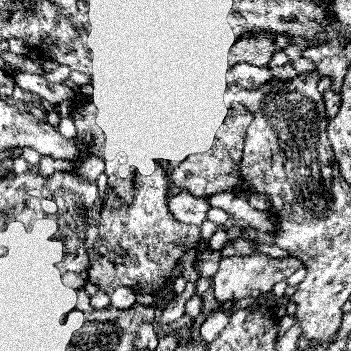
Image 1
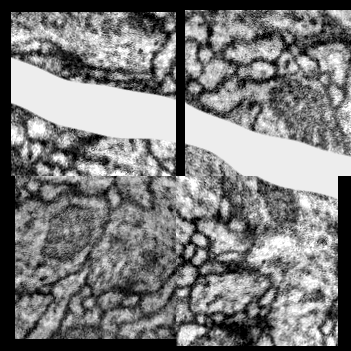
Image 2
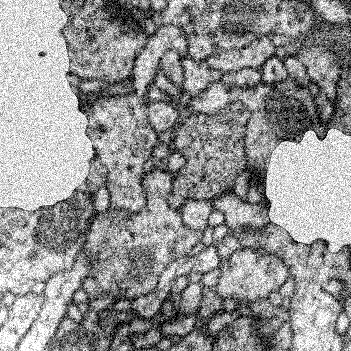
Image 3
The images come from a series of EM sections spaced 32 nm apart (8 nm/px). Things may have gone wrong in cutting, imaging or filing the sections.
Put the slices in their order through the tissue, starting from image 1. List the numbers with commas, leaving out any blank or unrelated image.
1, 2, 3

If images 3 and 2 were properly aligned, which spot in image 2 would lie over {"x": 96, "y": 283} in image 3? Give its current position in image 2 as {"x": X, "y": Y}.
{"x": 102, "y": 281}

